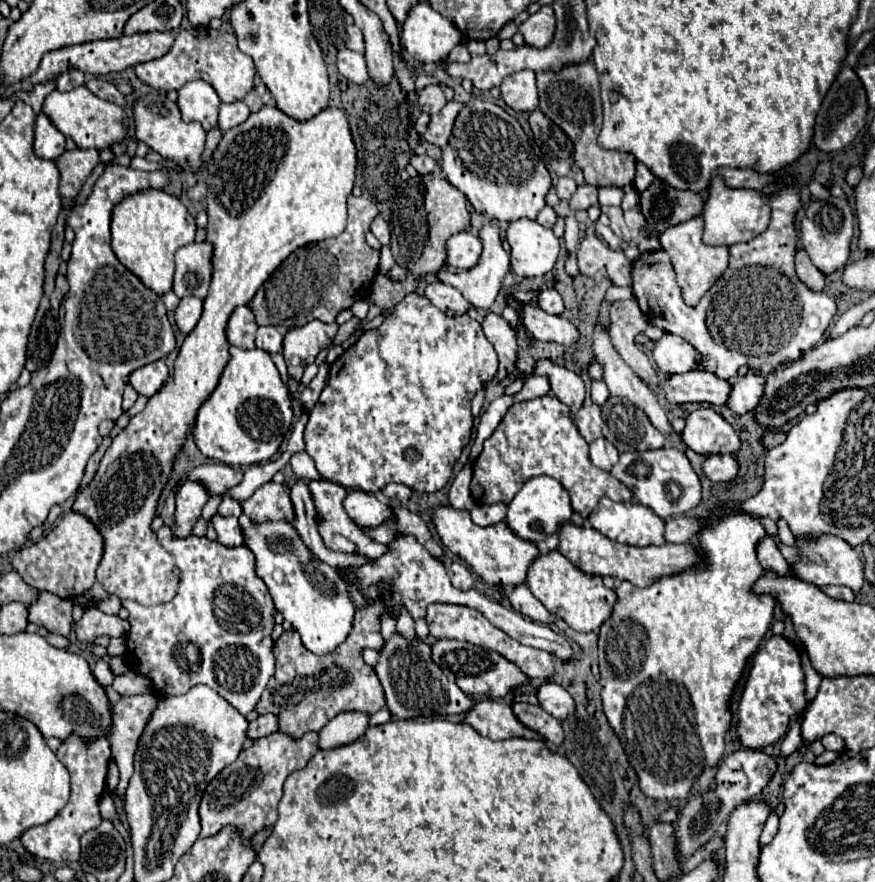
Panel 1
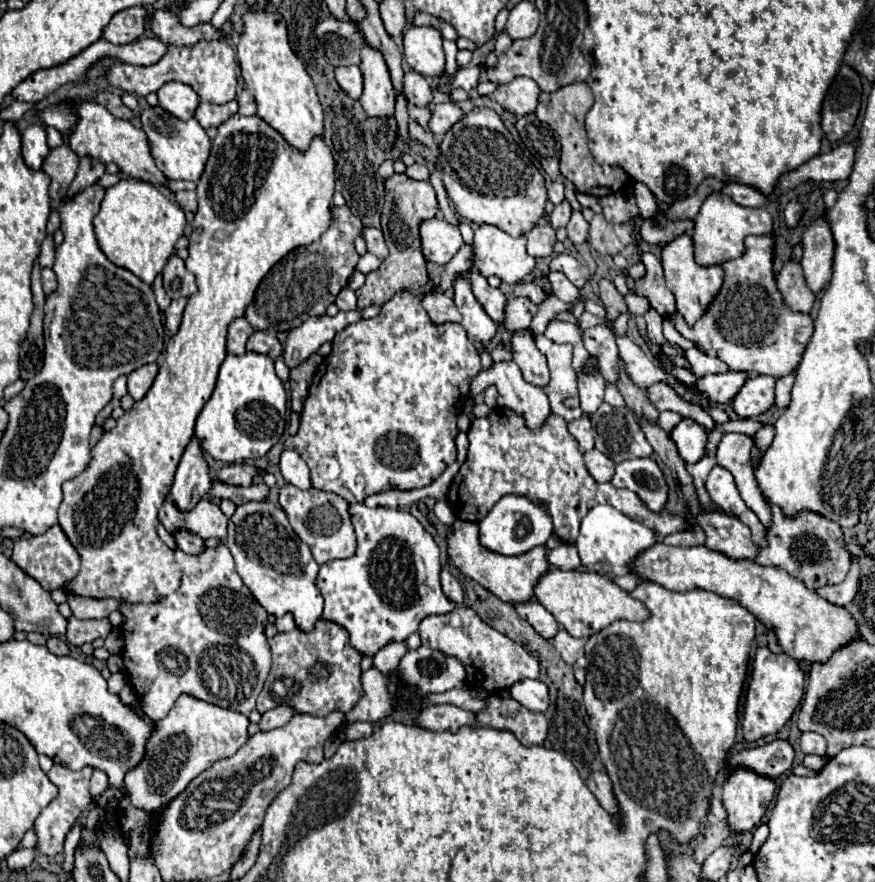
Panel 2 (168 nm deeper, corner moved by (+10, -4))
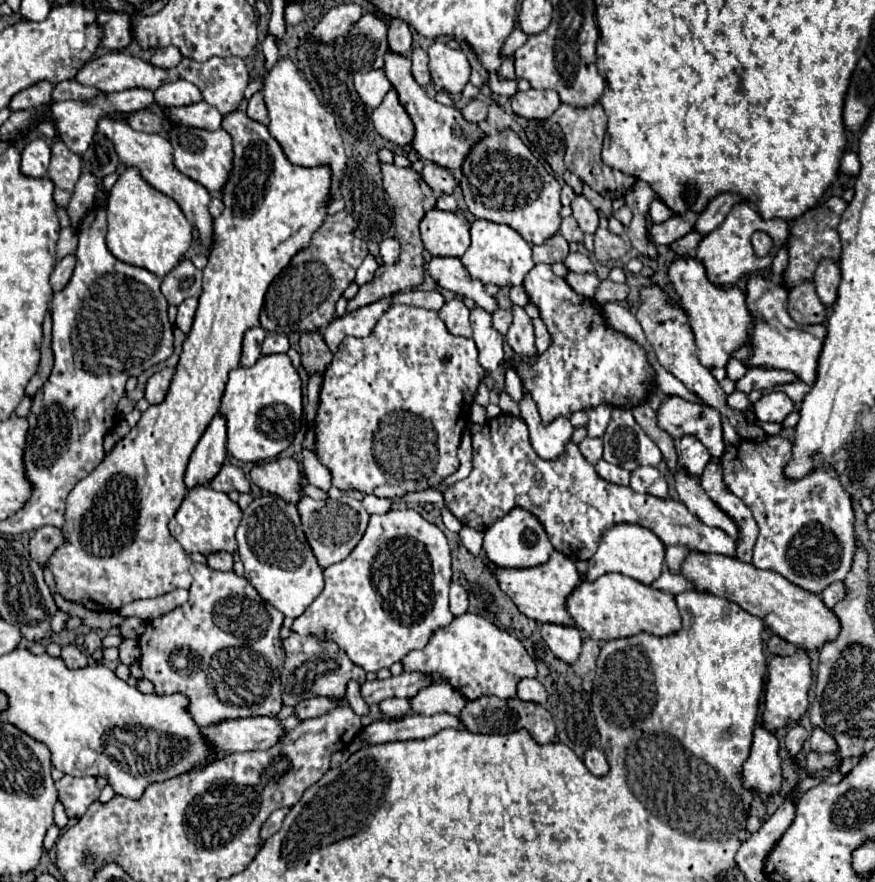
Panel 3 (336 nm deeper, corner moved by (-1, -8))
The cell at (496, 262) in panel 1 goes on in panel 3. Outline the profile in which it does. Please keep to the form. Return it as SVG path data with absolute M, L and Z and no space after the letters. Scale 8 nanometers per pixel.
M482 308L472 310L470 320L472 320L474 342L478 348L478 362L486 372L494 372L504 362L502 334L492 328L490 314Z

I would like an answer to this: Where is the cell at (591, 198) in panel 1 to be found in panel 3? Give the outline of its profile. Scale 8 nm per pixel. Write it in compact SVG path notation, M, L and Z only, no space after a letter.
M570 216L570 218L564 218L562 220L562 226L560 226L560 234L564 236L566 242L582 242L584 240L584 232L578 228L576 220Z

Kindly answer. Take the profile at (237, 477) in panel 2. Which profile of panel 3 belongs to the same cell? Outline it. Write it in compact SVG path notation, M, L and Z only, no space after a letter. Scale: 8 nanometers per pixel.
M274 458L266 464L256 464L250 470L250 480L264 492L276 494L290 504L300 500L304 472L294 458Z

